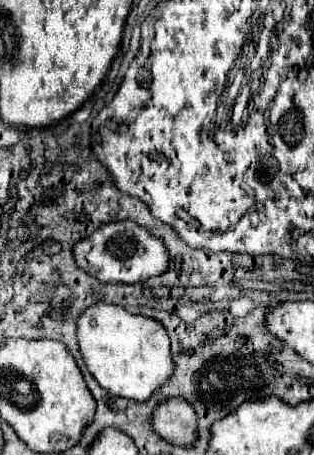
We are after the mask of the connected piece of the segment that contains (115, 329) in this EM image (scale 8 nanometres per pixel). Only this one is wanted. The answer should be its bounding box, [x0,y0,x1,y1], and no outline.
[77,303,173,401]

